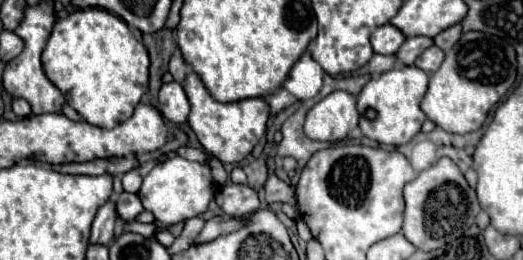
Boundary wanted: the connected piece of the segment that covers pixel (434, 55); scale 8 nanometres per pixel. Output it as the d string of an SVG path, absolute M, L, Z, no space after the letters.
M433 45L433 47L425 49L425 53L421 53L421 57L417 57L415 67L423 69L423 71L427 71L427 73L433 73L433 71L437 71L439 65L443 63L443 57L445 57L443 51L441 51L437 45Z

